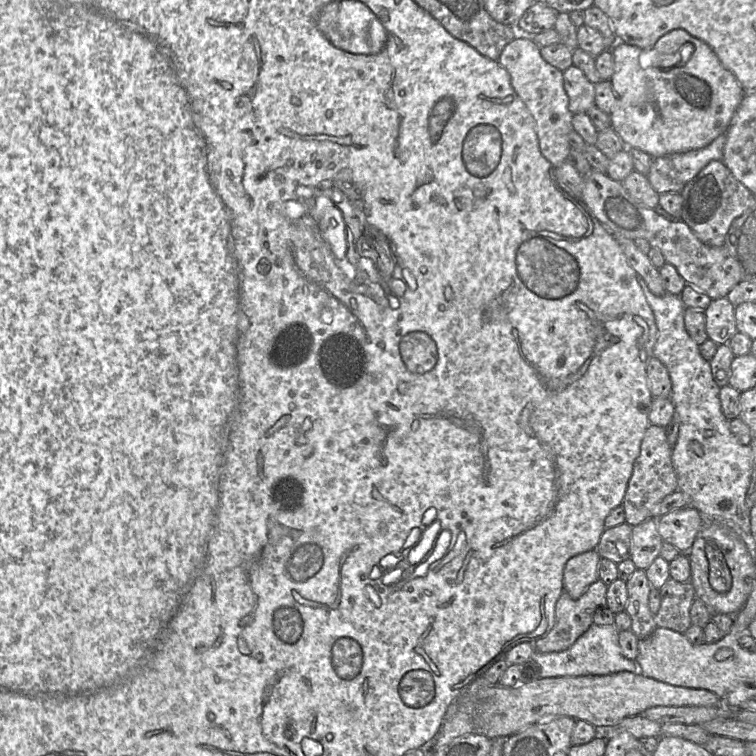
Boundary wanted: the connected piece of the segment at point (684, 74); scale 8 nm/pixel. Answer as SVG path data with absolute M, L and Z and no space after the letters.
M684 29L668 32L649 49L617 42L607 50L612 51L614 59L614 72L610 79L615 93L615 103L609 114L611 127L627 148L637 148L652 158L701 149L725 134L747 92L733 73L723 66L715 52Z

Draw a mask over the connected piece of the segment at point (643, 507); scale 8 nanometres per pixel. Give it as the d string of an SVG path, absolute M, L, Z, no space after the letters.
M650 424L643 436L626 493L622 502L625 523L632 527L652 517L654 507L678 489L677 476L672 464L672 448L664 427Z

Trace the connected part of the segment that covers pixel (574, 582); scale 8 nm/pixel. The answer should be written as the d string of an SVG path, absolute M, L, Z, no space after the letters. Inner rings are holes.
M589 550L571 557L563 571L563 590L573 599L580 598L597 581L601 556Z

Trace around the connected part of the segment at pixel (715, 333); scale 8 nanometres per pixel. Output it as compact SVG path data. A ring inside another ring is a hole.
M727 297L713 299L704 313L708 338L718 345L728 344L737 333L733 304Z

